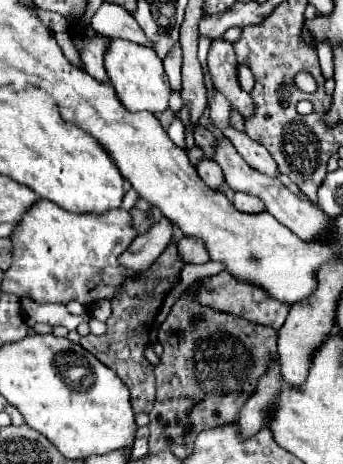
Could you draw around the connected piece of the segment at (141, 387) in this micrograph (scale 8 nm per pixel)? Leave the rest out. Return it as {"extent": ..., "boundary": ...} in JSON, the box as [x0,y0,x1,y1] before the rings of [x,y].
{"extent":[79,242,183,414],"boundary":[[[171,242],[159,260],[149,266],[149,270],[141,272],[139,276],[127,278],[127,282],[115,292],[111,304],[113,304],[113,314],[107,320],[107,332],[103,336],[87,334],[79,342],[85,350],[97,356],[99,362],[105,366],[113,368],[117,376],[125,382],[125,386],[131,392],[131,406],[135,414],[149,414],[155,402],[155,374],[153,366],[145,358],[145,350],[149,346],[149,328],[155,322],[155,316],[167,296],[167,292],[173,288],[173,284],[179,280],[179,272],[183,268],[183,262],[177,254],[177,244]]]}

